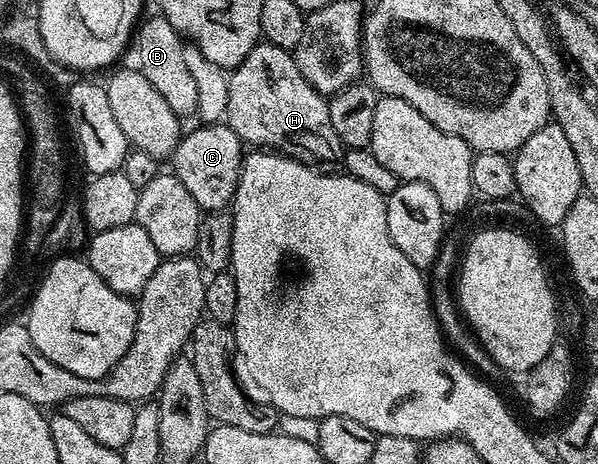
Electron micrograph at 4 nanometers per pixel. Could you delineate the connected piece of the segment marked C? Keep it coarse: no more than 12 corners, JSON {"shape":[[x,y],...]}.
{"shape":[[227,124],[182,137],[172,173],[205,212],[232,203],[243,143]]}

